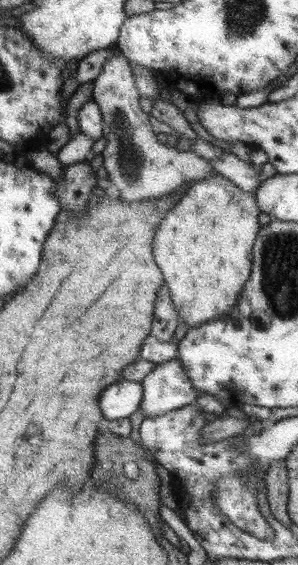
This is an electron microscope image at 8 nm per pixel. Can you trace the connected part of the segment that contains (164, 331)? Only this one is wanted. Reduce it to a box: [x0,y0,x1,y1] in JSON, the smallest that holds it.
[151,285,180,341]

